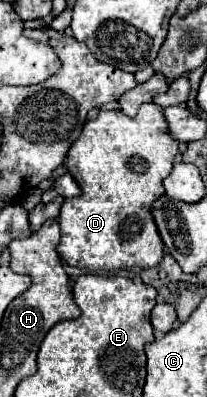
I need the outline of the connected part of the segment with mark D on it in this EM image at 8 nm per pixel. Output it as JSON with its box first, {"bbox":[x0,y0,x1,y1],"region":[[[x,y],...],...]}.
{"bbox":[57,103,179,269],"region":[[[143,103],[135,117],[123,115],[119,109],[99,111],[97,119],[87,121],[79,139],[71,145],[65,167],[71,177],[79,183],[81,195],[73,199],[65,199],[59,213],[61,241],[57,245],[59,257],[73,267],[83,269],[131,269],[131,267],[157,267],[163,259],[163,243],[159,233],[155,231],[153,217],[149,215],[149,203],[161,197],[163,185],[161,181],[171,173],[173,159],[177,155],[179,143],[167,135],[165,119],[161,115],[161,107],[155,103]]]}

